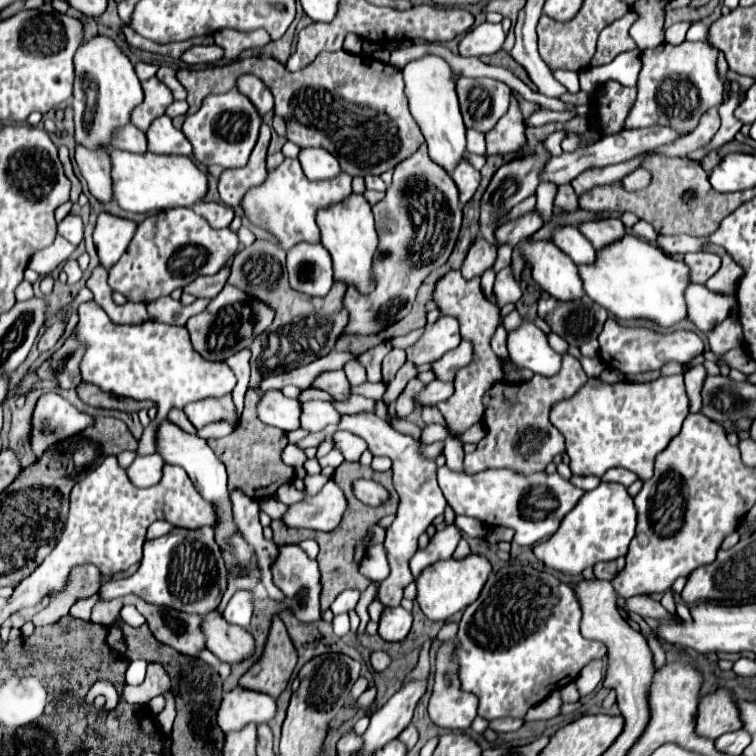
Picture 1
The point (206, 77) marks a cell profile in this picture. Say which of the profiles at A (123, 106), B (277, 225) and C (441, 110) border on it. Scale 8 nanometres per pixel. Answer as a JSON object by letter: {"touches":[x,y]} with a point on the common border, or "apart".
{"A":"apart","B":{"touches":[347,173]},"C":{"touches":[409,109]}}

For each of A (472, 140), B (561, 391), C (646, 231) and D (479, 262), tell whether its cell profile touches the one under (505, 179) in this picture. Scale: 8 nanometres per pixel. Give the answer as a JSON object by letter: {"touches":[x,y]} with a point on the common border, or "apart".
{"A":"apart","B":"apart","C":"apart","D":{"touches":[491,244]}}

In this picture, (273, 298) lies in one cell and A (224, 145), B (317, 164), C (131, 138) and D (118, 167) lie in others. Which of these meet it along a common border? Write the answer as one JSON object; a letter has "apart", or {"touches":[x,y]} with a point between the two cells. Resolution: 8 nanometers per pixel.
{"A":"apart","B":"apart","C":"apart","D":"apart"}

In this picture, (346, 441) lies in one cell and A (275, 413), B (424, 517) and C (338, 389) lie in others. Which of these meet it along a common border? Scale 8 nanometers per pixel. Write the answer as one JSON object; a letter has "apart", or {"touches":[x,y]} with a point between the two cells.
{"A":"apart","B":{"touches":[355,434]},"C":"apart"}

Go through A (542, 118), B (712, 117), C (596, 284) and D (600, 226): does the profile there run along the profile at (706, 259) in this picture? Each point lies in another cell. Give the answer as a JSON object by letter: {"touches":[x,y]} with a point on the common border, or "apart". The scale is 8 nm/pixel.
{"A":"apart","B":"apart","C":{"touches":[689,269]},"D":"apart"}

